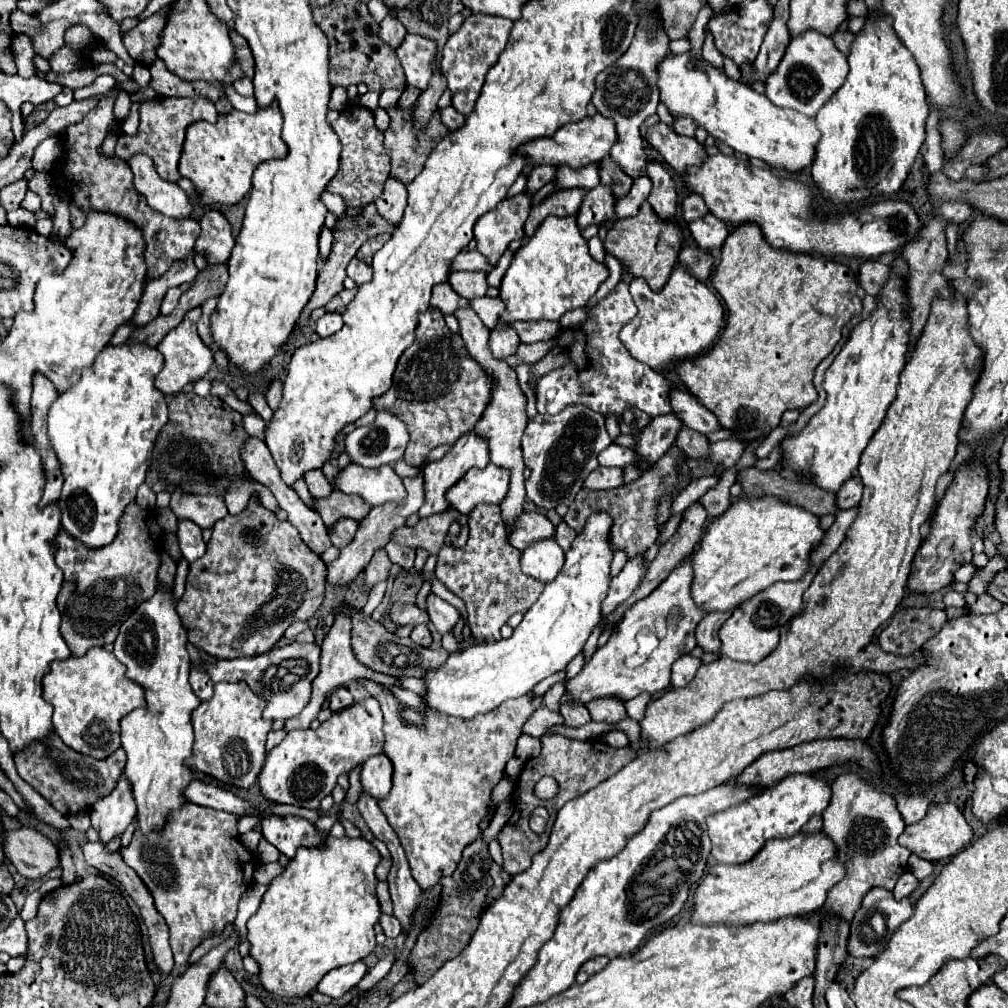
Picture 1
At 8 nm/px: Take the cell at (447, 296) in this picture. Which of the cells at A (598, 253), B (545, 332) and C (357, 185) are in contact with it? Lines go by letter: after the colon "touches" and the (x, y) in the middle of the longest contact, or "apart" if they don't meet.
A: apart
B: apart
C: apart

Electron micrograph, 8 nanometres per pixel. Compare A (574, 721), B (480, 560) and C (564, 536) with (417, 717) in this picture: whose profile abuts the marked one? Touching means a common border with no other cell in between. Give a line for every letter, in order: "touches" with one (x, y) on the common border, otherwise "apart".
A: apart
B: touches (536, 600)
C: touches (571, 543)

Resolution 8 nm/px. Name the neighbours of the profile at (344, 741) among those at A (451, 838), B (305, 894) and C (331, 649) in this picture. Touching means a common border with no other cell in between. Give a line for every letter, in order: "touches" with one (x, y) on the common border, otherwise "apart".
A: touches (383, 720)
B: apart
C: touches (299, 730)

